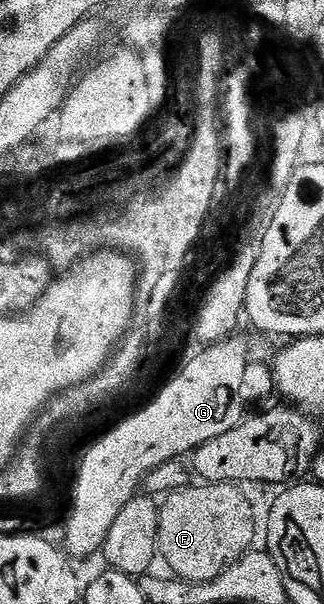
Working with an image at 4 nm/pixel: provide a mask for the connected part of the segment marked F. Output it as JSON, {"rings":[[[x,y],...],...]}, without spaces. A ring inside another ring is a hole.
{"rings":[[[195,484],[171,492],[159,514],[157,555],[168,563],[173,577],[189,584],[218,578],[231,564],[253,549],[256,538],[254,508],[236,484]]]}

